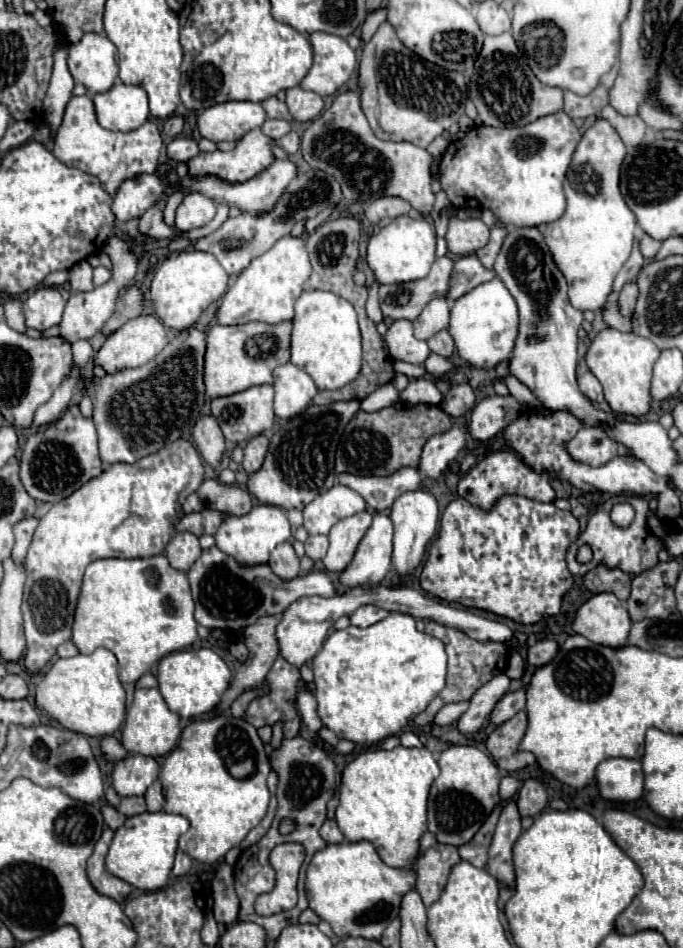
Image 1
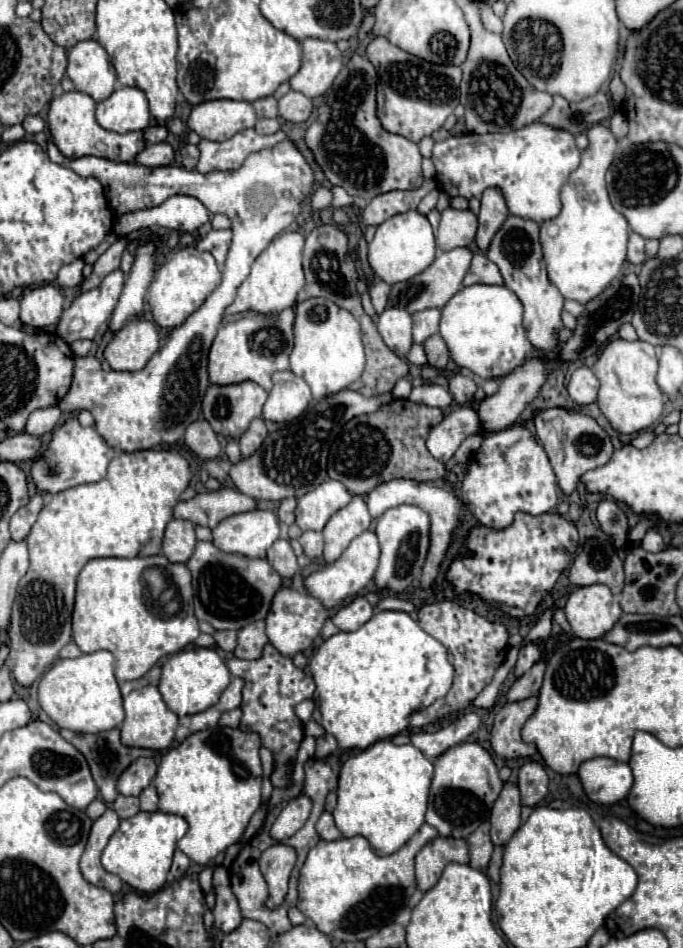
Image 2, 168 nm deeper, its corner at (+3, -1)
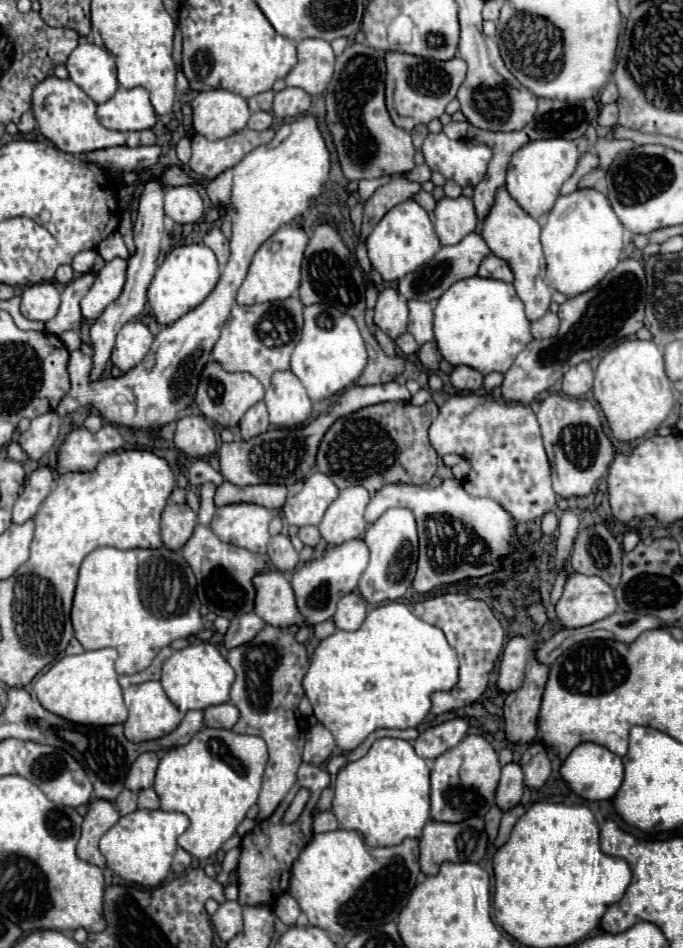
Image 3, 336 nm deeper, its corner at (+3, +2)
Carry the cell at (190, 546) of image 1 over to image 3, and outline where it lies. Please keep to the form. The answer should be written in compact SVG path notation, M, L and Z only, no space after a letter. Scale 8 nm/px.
M168 503L162 511L162 541L168 549L178 551L196 527L196 513L188 503Z

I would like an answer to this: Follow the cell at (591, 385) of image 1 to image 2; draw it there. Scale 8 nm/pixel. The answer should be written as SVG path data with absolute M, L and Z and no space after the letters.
M580 366L570 382L568 382L568 394L570 398L580 404L580 406L586 406L586 404L592 404L596 402L596 394L598 394L598 378L592 374L592 370L588 366Z

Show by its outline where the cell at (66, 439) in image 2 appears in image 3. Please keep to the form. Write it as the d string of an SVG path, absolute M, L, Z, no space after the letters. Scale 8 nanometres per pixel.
M104 425L100 431L92 433L84 427L74 429L66 435L66 441L60 447L58 453L58 473L68 471L90 471L98 465L98 461L116 449L124 445L124 439L120 433Z

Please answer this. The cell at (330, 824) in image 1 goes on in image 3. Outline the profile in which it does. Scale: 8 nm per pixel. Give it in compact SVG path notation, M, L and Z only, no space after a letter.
M324 811L314 815L314 833L326 833L326 831L336 831L338 829L338 821L334 817L334 813Z

